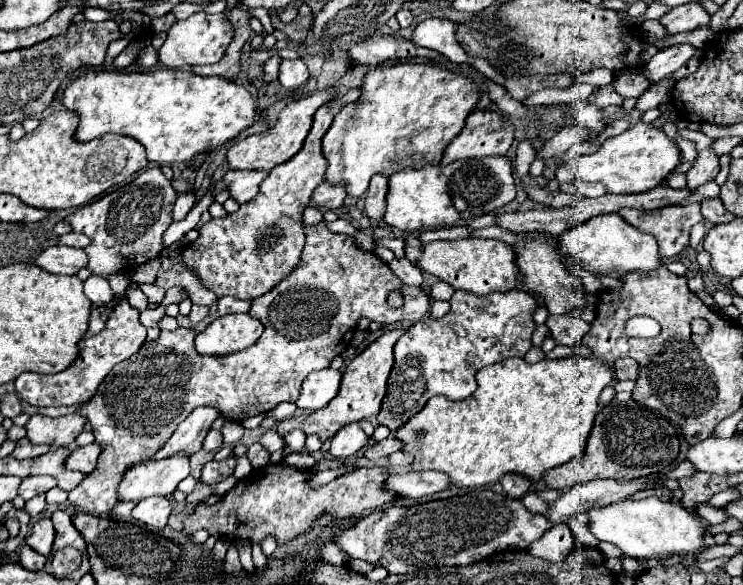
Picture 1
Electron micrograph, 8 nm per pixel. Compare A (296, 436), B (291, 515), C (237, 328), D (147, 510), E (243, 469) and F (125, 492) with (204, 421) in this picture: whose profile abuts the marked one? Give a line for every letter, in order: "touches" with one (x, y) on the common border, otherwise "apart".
A: apart
B: apart
C: apart
D: apart
E: apart
F: touches (167, 457)

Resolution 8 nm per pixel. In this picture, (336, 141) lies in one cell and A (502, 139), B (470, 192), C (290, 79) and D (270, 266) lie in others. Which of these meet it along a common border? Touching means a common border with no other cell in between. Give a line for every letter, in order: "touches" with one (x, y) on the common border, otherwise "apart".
A: touches (455, 135)
B: touches (414, 168)
C: apart
D: touches (329, 128)

